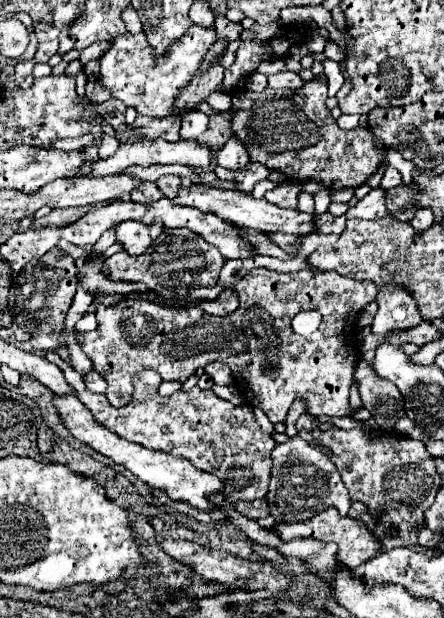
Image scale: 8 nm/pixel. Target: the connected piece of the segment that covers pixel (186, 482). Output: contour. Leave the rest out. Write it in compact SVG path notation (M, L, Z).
M68 395L68 397L52 397L54 401L54 407L56 407L56 413L58 417L62 419L64 427L72 433L72 437L76 437L78 441L90 445L94 451L98 451L100 455L112 459L116 465L122 465L126 467L128 471L132 471L138 479L142 479L144 483L152 485L152 487L158 487L162 491L168 493L170 499L182 499L182 501L188 501L192 507L198 507L202 511L212 511L216 509L216 505L208 499L210 493L216 493L222 489L222 483L218 477L206 473L206 471L200 471L196 469L188 459L182 459L182 457L174 457L174 455L168 455L164 451L152 451L152 449L146 449L138 443L130 443L130 441L124 441L120 437L116 437L116 433L110 433L108 429L104 429L102 425L96 423L96 419L92 417L90 409L86 405L82 405L78 401L78 397L74 395Z

